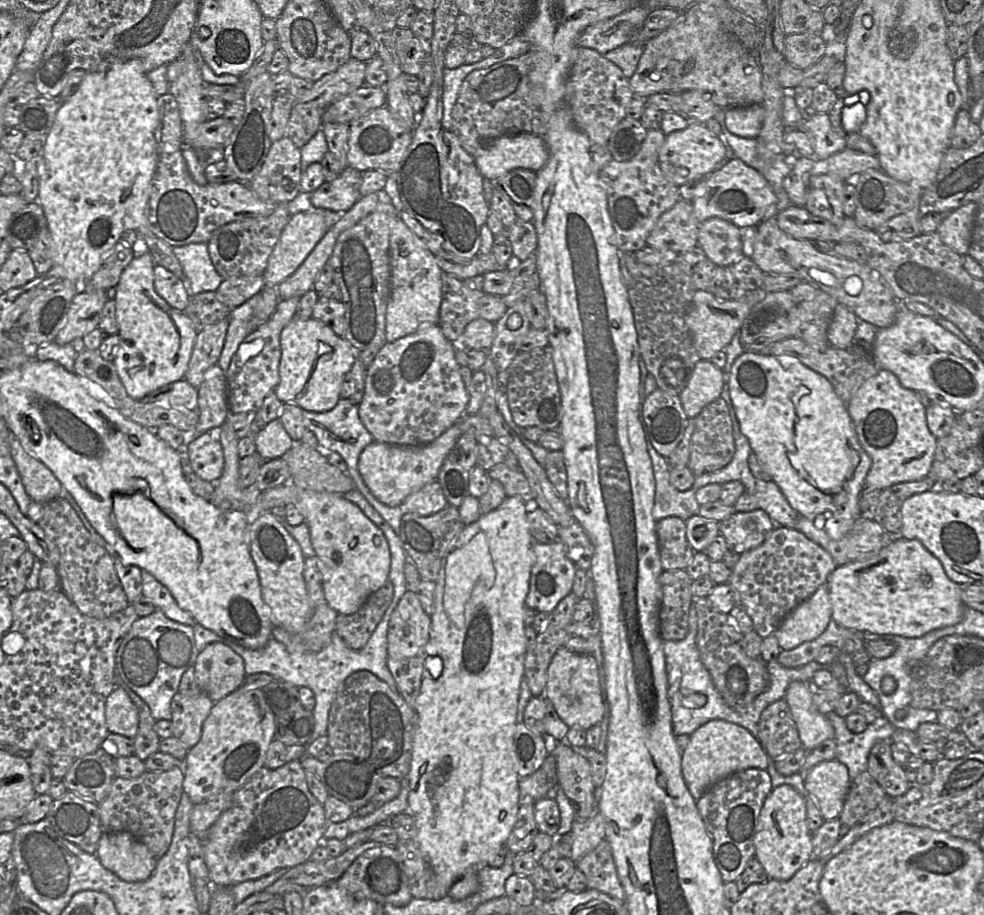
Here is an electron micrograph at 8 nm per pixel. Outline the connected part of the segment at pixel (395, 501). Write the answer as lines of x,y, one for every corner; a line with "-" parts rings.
456,422
434,441
425,445
392,445
374,441
359,456
359,473
377,500
389,507
401,506
411,493
437,481
444,459
461,435
462,431

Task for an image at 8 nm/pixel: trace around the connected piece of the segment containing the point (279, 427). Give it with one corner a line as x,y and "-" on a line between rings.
280,419
269,422
255,436
255,450
262,461
281,458
295,444

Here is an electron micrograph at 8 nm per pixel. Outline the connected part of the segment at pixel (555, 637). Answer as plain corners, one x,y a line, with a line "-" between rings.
570,592
549,613
548,626
542,633
537,634
533,647
527,649
524,662
524,678
527,680
530,692
534,697
544,697
544,689
547,683
547,670
551,660
558,649
564,647
567,628
573,622
573,613
578,597

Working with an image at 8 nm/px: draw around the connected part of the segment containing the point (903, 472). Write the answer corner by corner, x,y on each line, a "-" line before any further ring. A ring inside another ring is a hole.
880,368
878,372
865,380
847,403
847,410
852,419
859,443
871,458
871,467
865,478
868,489
884,490
895,484
918,481
930,472
937,446
926,422
926,407
918,393
905,388
891,371

